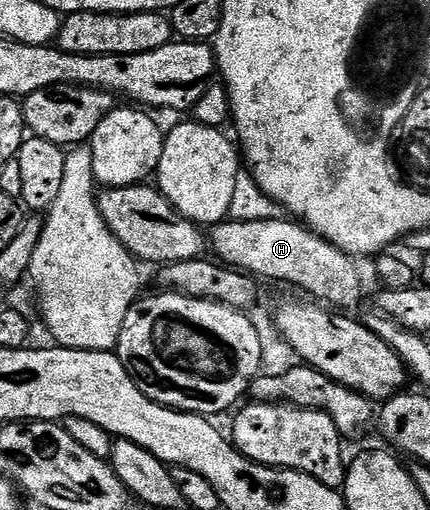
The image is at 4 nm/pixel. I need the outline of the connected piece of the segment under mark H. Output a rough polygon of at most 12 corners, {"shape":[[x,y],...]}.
{"shape":[[288,218],[215,225],[215,259],[336,310],[357,261]]}

